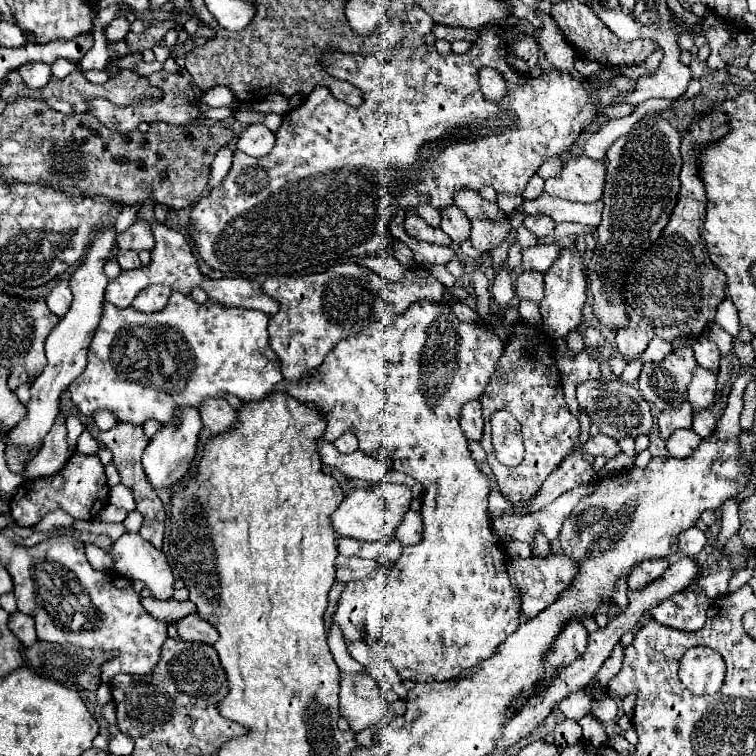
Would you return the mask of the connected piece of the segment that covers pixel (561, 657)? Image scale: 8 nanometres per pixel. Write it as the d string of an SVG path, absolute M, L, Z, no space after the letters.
M571 620L563 632L559 634L553 648L547 652L545 660L553 668L565 668L577 660L577 656L583 656L589 642L589 632L579 620Z

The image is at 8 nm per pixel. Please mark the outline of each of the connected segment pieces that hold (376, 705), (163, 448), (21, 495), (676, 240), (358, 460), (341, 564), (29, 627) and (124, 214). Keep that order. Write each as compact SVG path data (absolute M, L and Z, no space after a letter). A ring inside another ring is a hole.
M341 672L339 686L341 686L341 690L339 690L341 714L349 718L353 730L361 732L367 726L379 724L383 718L389 718L389 704L383 698L381 688L377 686L377 682L369 674L363 674L363 672L361 674L345 674L345 672Z
M183 408L179 414L177 414L177 420L163 426L161 432L157 432L149 446L145 448L143 452L143 470L147 474L147 480L149 484L155 488L155 490L165 490L165 488L171 488L175 486L185 474L189 474L191 470L191 464L193 464L193 458L197 454L197 444L199 444L199 432L203 428L203 422L201 422L201 416L195 408Z
M73 452L73 456L67 460L65 468L53 476L37 478L37 480L25 480L11 498L11 516L17 526L21 528L33 528L41 522L43 516L47 516L53 510L65 510L77 520L93 520L103 506L107 506L107 494L109 486L105 480L105 470L99 460L99 456L87 456L81 452Z
M715 108L693 120L681 140L683 168L679 176L681 190L677 206L657 242L635 262L631 276L627 276L625 282L625 304L631 322L627 328L617 332L617 350L623 356L643 354L655 336L667 342L675 342L677 338L699 338L713 322L715 306L725 298L727 276L709 260L705 240L701 236L707 196L699 176L699 150L719 142L727 134L729 118L725 118L725 112Z
M317 438L315 446L319 450L321 460L325 464L337 468L345 476L361 478L361 480L367 480L367 482L381 482L385 472L387 472L385 464L381 464L377 458L367 456L363 452L341 454L341 452L337 452L337 448L333 448L333 442L327 442L325 438Z
M339 554L335 560L335 566L337 566L337 580L351 582L351 580L373 576L373 570L377 570L381 566L381 562L365 560L365 558L347 558L347 556Z
M13 612L9 616L9 630L27 646L33 644L37 640L35 636L35 626L33 626L33 618L29 614L23 612Z
M135 204L133 206L123 206L123 210L119 212L117 220L115 220L115 234L125 232L137 217L137 212L142 204Z

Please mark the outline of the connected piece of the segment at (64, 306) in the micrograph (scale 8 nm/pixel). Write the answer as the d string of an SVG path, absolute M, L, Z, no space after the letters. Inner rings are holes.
M59 280L57 286L47 294L47 306L55 316L63 316L65 310L69 310L73 296L71 296L71 288L69 288L69 280Z

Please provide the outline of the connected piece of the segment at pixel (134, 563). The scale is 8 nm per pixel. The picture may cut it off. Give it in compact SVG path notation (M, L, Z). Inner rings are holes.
M123 534L115 540L111 556L115 560L117 574L131 580L141 580L157 600L173 598L175 578L167 556L139 534Z

